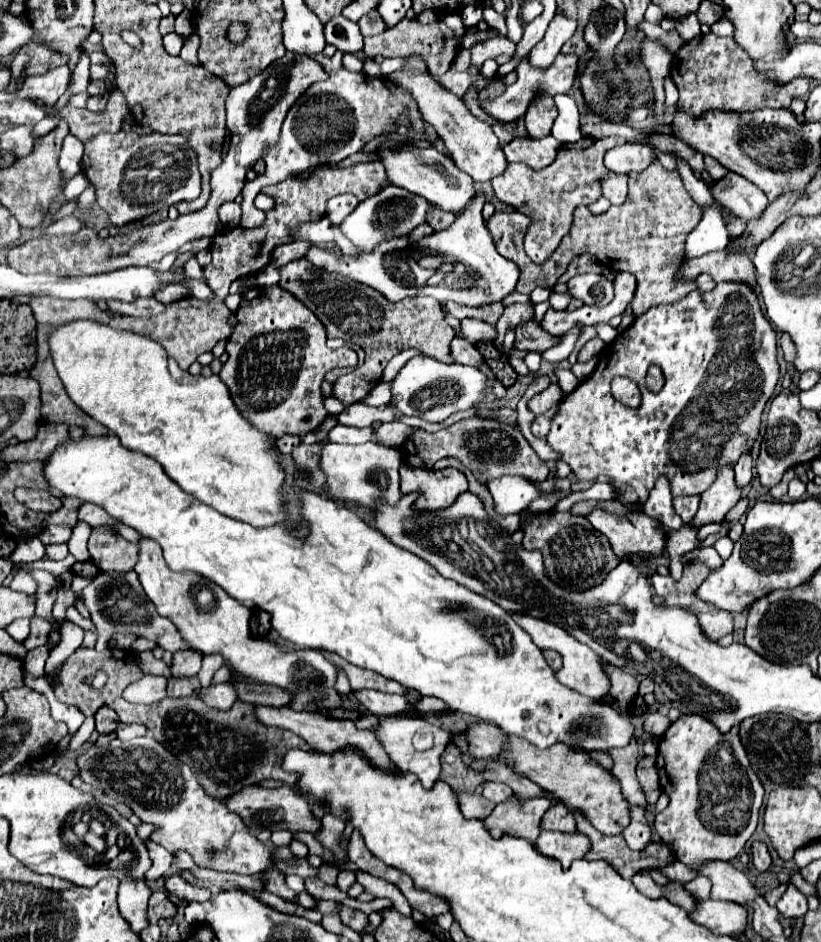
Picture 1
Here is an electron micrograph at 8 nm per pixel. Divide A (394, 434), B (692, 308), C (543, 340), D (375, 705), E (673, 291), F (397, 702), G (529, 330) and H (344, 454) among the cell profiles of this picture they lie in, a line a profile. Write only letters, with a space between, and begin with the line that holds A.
A
B
C G
D F
E
H

